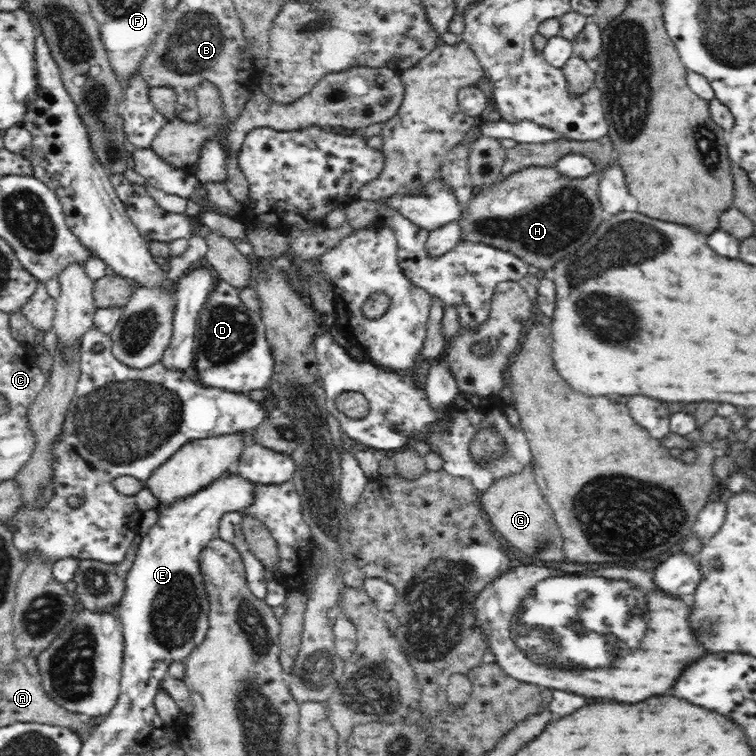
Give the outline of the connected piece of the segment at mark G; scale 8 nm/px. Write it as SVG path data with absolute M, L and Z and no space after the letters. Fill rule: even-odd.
M533 466L526 467L520 473L505 476L494 482L489 490L480 494L480 504L487 512L491 524L512 546L520 548L528 556L540 560L564 560L562 542L556 534L554 514L548 508L546 498L542 498L540 486L535 480Z

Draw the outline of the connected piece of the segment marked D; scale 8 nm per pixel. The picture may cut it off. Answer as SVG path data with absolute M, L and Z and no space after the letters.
M218 278L212 292L209 292L206 304L198 315L198 340L200 346L196 352L197 371L206 387L228 390L234 393L249 394L254 388L268 386L273 374L272 349L266 338L265 324L259 311L249 309L239 297L239 290Z

